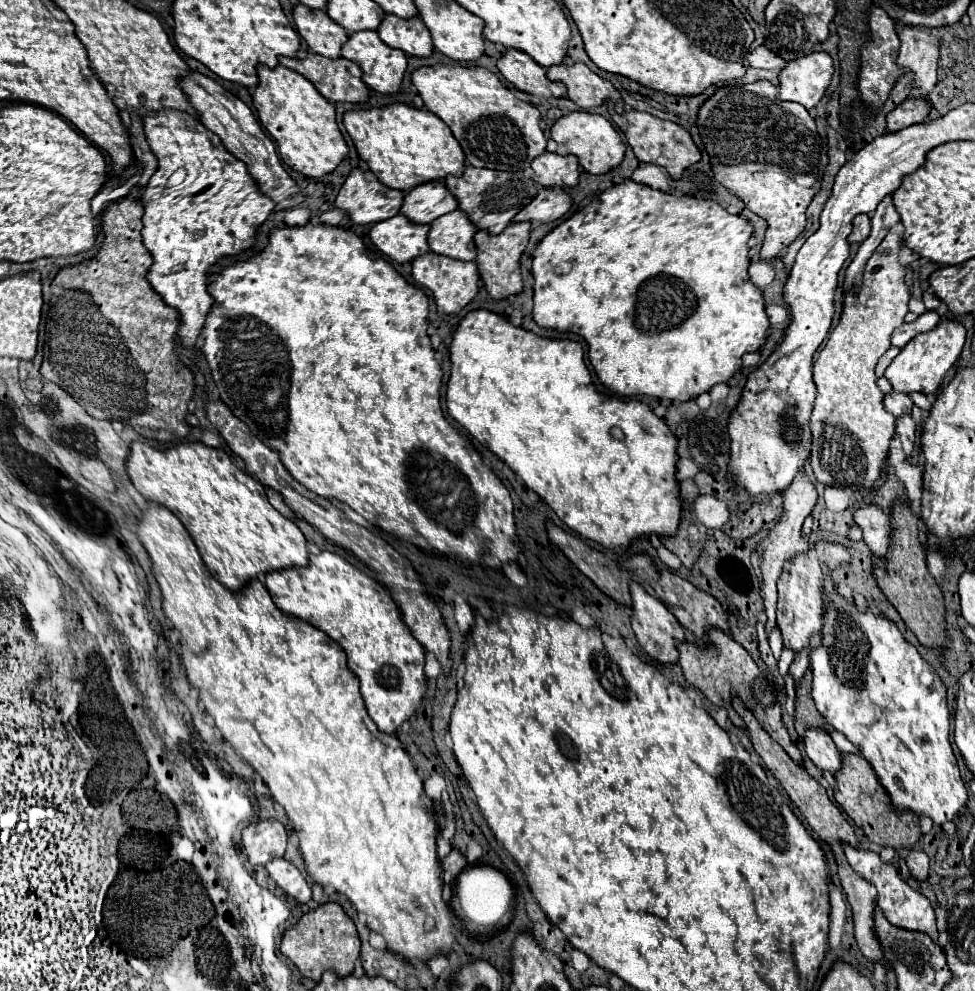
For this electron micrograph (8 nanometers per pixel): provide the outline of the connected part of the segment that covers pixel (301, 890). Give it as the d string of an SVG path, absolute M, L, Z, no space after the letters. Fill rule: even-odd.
M274 859L266 865L270 877L294 899L300 903L308 903L312 899L312 889L306 883L306 879L300 875L300 871L288 863L286 859Z

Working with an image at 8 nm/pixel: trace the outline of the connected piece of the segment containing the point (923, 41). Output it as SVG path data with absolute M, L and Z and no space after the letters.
M902 27L898 29L898 35L902 45L896 63L914 75L910 91L920 91L920 97L926 97L936 85L940 43L918 27Z

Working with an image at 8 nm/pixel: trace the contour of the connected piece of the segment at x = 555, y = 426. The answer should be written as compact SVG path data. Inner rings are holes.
M474 309L470 311L454 329L452 343L450 343L450 361L452 361L452 375L448 381L448 395L446 395L446 407L450 417L454 417L462 427L470 431L474 439L478 439L482 445L486 445L492 453L496 453L532 491L536 491L550 509L578 535L598 541L604 547L610 547L614 551L626 549L630 541L638 535L674 535L680 521L680 497L678 497L678 483L674 477L676 471L676 437L666 427L666 423L652 413L652 409L638 401L638 399L624 399L624 397L612 397L602 395L596 391L592 383L592 375L584 363L584 349L578 341L572 339L548 339L538 337L532 331L526 331L522 327L512 325L508 319L504 319L498 313L486 311L486 309ZM610 427L620 427L624 437L612 439Z

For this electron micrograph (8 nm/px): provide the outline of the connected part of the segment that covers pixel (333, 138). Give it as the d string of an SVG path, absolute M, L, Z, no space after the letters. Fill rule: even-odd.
M258 65L258 85L252 93L252 103L258 111L262 127L278 145L282 161L308 177L322 177L336 169L348 155L348 145L336 125L334 103L320 95L320 91L300 73L276 65L274 69Z

